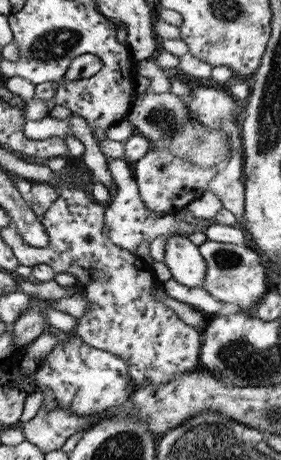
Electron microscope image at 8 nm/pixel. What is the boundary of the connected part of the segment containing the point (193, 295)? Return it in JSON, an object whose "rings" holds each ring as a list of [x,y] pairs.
{"rings":[[[170,278],[162,282],[161,292],[170,296],[178,302],[188,304],[194,307],[198,311],[210,317],[216,315],[217,310],[224,304],[224,302],[218,302],[216,298],[212,298],[201,287],[198,288],[186,288],[182,284],[178,284],[174,279]]]}

